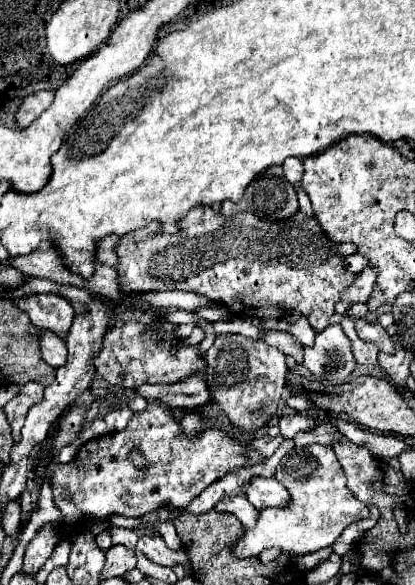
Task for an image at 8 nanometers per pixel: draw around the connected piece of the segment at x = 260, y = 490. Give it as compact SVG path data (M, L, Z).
M254 477L246 489L246 499L256 509L268 509L268 507L288 507L292 497L286 487L282 487L274 477L262 479Z

